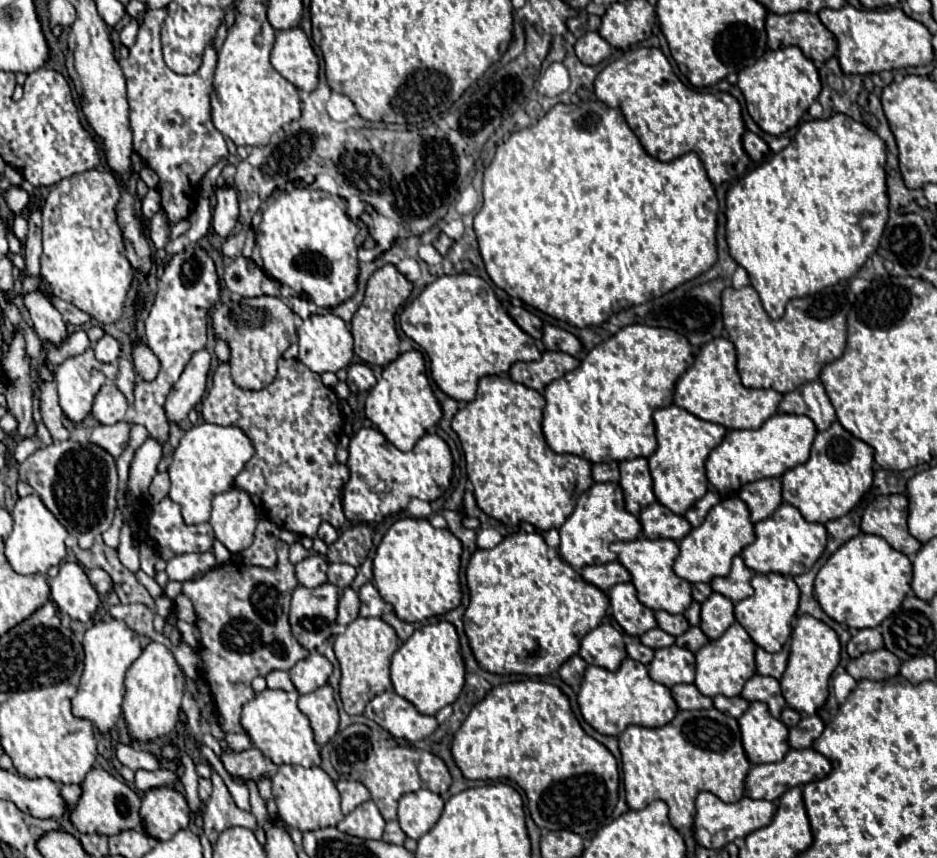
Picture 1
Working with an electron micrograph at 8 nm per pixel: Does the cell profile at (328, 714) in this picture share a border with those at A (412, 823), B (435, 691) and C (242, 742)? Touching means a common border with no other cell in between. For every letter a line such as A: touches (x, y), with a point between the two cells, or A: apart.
A: apart
B: apart
C: apart

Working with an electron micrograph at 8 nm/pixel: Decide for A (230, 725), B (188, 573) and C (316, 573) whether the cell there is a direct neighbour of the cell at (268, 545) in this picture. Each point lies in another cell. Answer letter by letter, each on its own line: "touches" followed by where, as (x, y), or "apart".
A: touches (260, 565)
B: apart
C: apart

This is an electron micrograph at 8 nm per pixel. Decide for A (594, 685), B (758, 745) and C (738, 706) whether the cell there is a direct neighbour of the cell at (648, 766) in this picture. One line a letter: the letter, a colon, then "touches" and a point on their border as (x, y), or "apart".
A: touches (648, 726)
B: touches (742, 743)
C: touches (726, 712)

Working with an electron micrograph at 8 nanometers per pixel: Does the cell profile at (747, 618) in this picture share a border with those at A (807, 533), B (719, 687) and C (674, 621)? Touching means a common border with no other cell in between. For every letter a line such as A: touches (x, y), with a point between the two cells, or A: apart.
A: touches (774, 572)
B: touches (748, 633)
C: apart

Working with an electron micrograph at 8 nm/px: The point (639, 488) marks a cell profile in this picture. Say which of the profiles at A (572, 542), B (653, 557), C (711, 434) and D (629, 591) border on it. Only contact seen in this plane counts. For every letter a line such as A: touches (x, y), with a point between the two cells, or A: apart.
A: touches (624, 500)
B: apart
C: touches (652, 479)
D: apart

